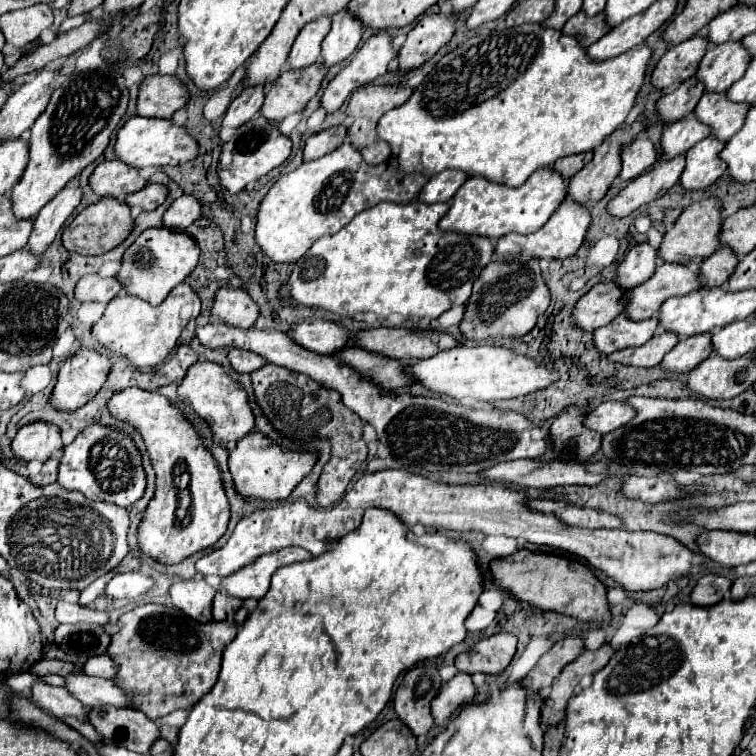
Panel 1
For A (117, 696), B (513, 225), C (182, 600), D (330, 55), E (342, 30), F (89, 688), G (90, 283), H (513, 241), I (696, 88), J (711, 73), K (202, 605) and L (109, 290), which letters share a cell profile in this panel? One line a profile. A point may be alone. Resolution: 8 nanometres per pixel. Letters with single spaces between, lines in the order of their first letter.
A F
B
C K
D E
G L
H
I
J

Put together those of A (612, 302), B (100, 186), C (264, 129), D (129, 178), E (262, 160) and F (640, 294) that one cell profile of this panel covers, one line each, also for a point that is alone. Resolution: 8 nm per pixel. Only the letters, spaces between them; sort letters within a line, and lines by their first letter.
A
B D
C E
F

